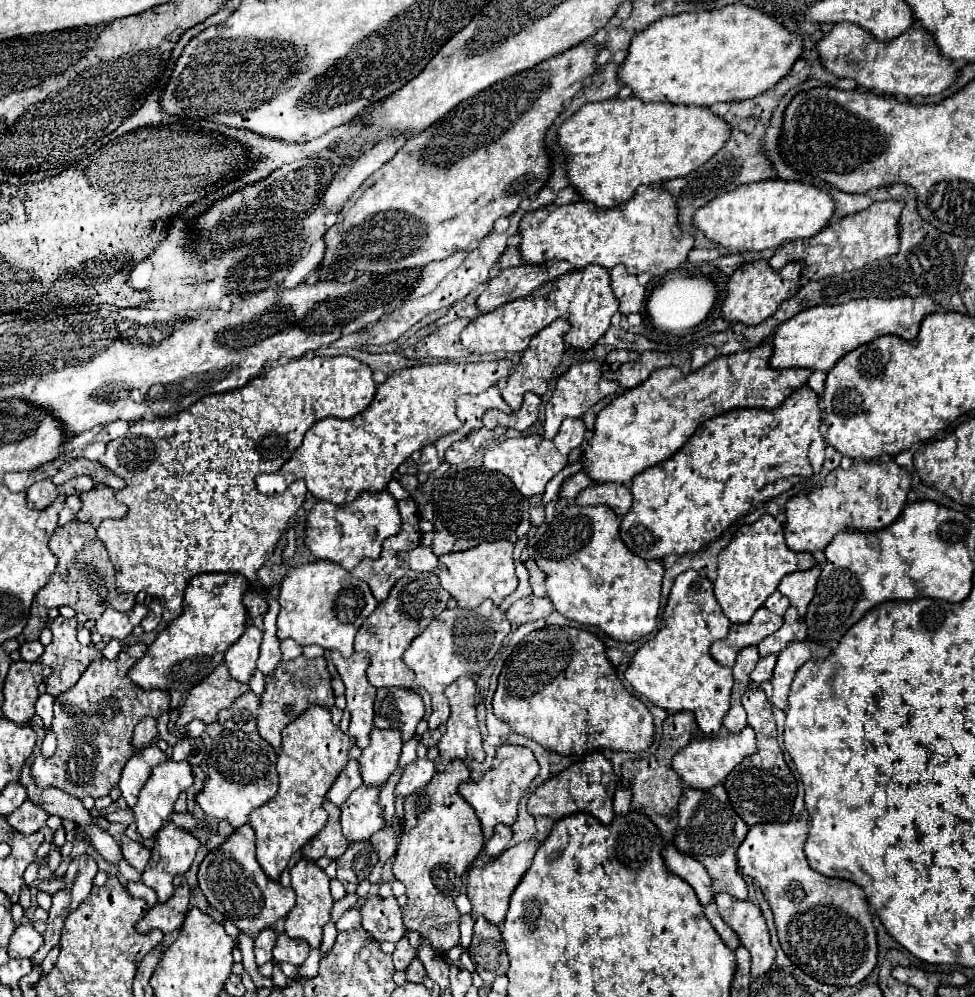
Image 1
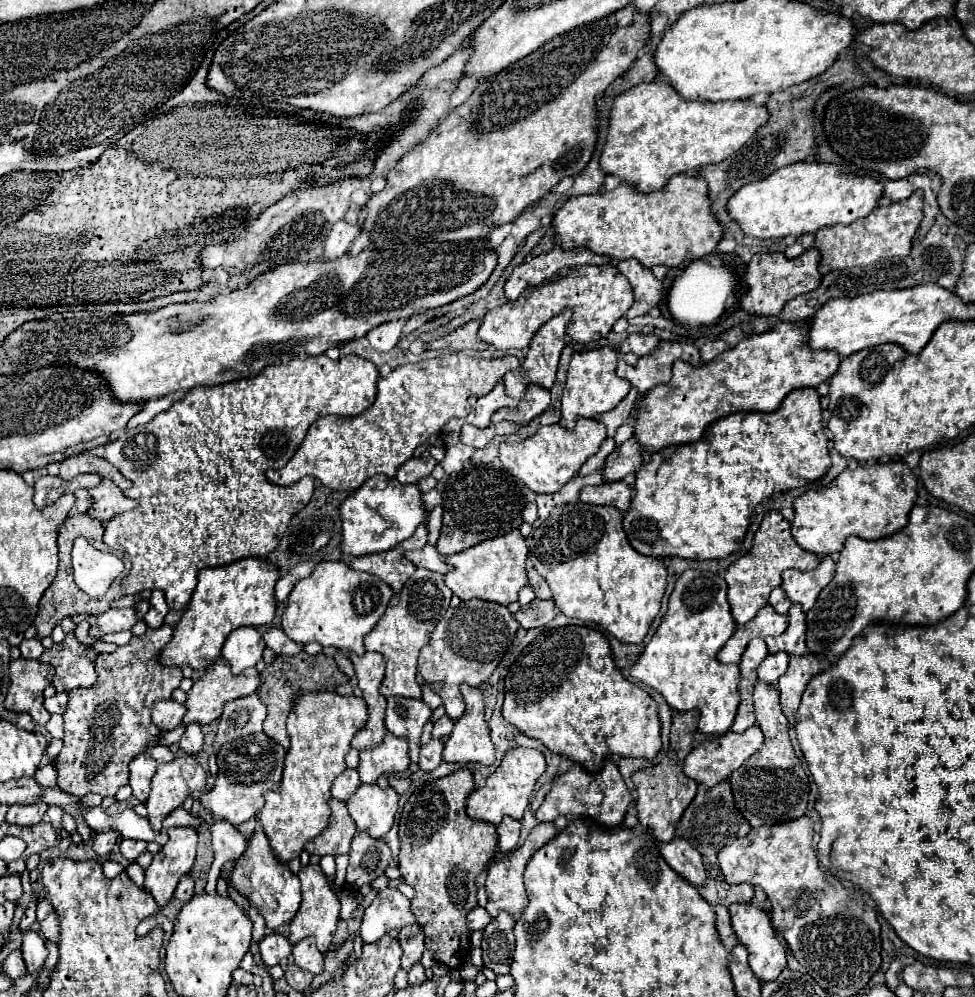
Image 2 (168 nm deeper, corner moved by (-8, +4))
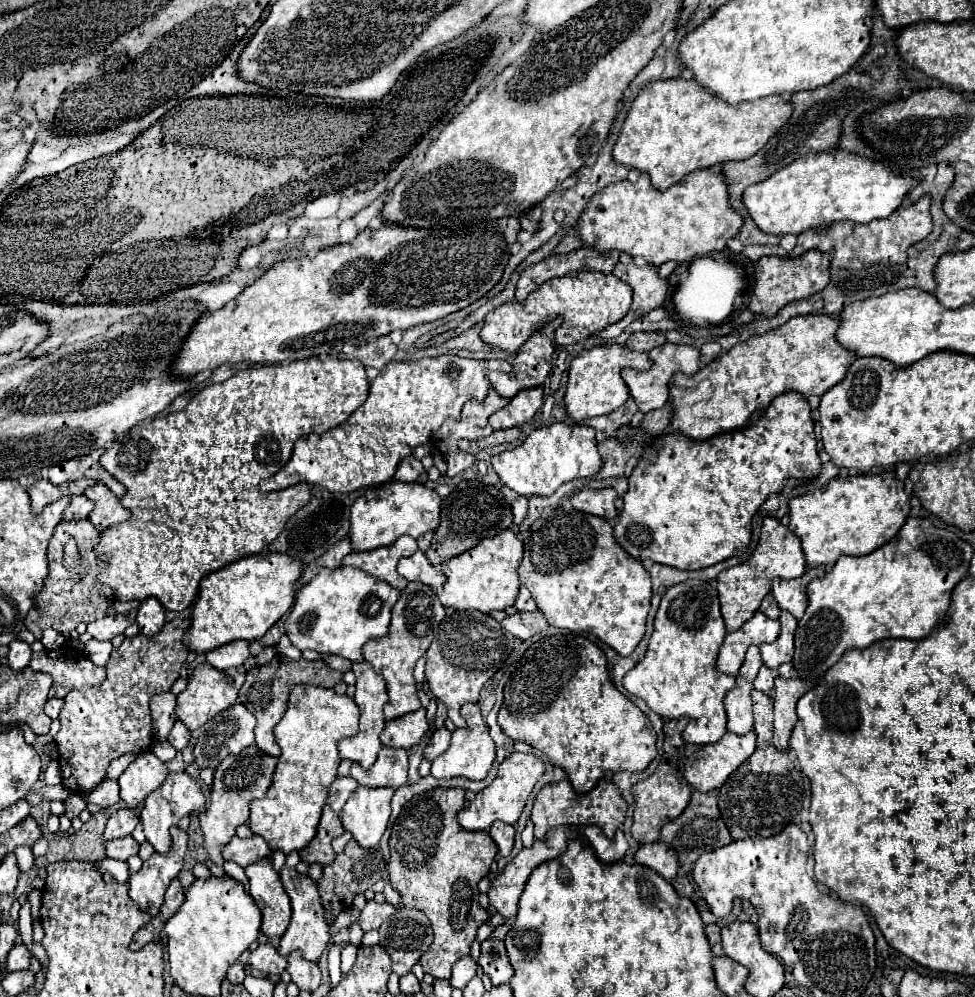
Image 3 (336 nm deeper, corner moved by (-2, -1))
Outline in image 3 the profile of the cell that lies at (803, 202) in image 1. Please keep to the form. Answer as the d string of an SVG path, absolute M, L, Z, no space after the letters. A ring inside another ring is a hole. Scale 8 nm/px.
M846 150L810 152L764 182L746 188L746 208L762 232L800 234L806 228L842 220L872 222L888 218L900 208L906 194L918 184L916 178L896 174L886 164Z

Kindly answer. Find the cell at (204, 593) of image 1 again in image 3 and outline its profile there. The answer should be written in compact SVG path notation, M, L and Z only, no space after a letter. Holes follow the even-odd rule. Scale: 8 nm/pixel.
M262 552L244 556L218 572L208 574L200 582L200 594L192 610L192 626L184 636L184 644L198 652L210 652L236 638L258 640L274 626L294 604L302 562L286 556L286 552Z

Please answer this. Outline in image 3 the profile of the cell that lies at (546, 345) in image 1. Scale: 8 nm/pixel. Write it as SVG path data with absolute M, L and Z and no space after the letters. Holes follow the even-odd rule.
M556 318L534 332L534 336L530 336L530 340L526 340L526 344L516 352L510 374L488 372L488 380L500 396L514 398L520 390L544 384L552 370L554 332L560 328L560 324L562 318Z

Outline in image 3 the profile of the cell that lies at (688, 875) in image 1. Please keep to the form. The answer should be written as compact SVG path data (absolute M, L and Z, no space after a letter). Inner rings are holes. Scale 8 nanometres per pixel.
M652 842L652 844L640 846L634 854L634 860L638 864L652 868L656 874L660 874L668 882L678 872L678 860L676 858L678 856L676 856L674 848L670 848L670 844L666 844L666 842Z

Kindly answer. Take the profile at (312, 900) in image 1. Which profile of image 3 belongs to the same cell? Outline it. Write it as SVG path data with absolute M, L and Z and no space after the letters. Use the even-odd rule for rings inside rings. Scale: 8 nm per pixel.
M282 868L280 870L280 880L284 884L284 890L288 892L290 896L290 902L292 902L292 922L288 926L288 930L284 932L284 936L280 938L280 948L278 952L282 956L288 956L290 952L298 950L302 954L304 960L310 960L310 962L318 962L322 952L326 950L328 946L328 940L330 940L330 934L328 934L328 924L324 920L324 908L320 904L320 896L318 896L318 888L316 888L316 882L310 880L308 876L302 876L298 874L296 870L292 868Z

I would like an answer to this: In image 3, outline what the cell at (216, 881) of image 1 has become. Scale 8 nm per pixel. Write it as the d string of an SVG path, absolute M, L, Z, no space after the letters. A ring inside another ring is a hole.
M260 860L246 868L246 876L250 880L248 892L262 910L262 934L268 938L282 936L290 924L292 908L278 872L270 860Z

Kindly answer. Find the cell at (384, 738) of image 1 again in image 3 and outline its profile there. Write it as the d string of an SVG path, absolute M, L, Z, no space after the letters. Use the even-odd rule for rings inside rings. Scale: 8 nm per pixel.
M382 748L378 754L378 760L374 768L358 768L358 764L352 764L350 776L368 788L400 788L408 782L408 752L406 750L394 750L394 748Z

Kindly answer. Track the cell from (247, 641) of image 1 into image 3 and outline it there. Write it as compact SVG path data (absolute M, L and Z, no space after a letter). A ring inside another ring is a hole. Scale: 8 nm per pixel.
M234 640L224 646L218 646L206 652L206 662L218 670L228 670L234 666L242 666L244 660L250 656L246 640Z

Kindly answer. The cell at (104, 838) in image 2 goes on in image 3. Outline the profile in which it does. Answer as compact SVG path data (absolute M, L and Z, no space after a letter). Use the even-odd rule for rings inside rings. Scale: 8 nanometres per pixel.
M122 808L118 812L114 812L106 824L106 830L104 830L104 838L110 840L110 838L122 838L122 836L128 836L132 834L132 830L136 828L136 824L140 822L138 814L130 808Z

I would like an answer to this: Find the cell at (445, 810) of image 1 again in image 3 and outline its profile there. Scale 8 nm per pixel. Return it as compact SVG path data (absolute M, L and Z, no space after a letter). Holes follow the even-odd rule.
M436 788L414 796L398 814L390 836L390 884L400 892L404 906L422 910L432 922L434 942L420 964L436 980L450 978L452 964L470 952L476 930L492 916L478 902L478 882L490 872L498 846L488 832L468 832L458 824L456 814L464 800L466 792L460 788Z

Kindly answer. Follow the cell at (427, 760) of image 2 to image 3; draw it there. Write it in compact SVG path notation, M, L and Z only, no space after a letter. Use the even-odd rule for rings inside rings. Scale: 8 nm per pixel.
M444 726L444 728L438 728L432 736L432 740L428 742L426 750L424 750L424 758L428 760L434 760L436 756L440 756L448 746L450 746L450 730Z

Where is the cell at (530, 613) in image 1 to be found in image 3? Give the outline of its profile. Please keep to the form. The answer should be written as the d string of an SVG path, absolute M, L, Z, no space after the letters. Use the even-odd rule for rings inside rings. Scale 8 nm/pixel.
M538 610L536 612L518 612L514 616L504 618L500 624L502 624L504 630L508 630L510 634L514 634L520 640L528 640L534 634L548 628L546 618Z

